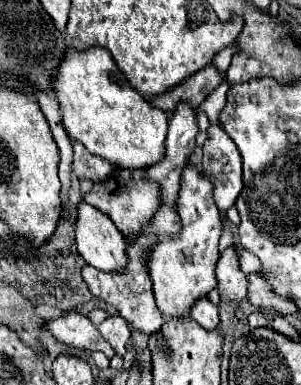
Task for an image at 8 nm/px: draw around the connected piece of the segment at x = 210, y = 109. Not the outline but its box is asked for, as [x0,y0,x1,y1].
[201,83,229,125]

